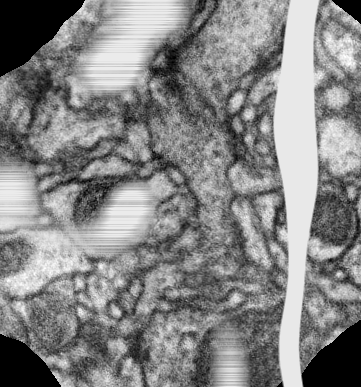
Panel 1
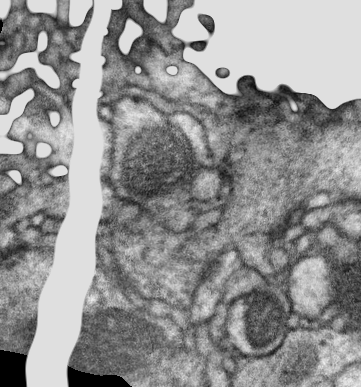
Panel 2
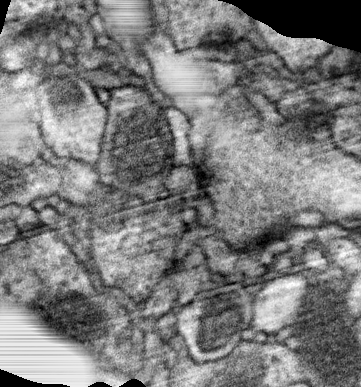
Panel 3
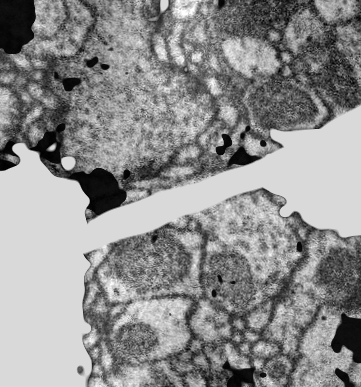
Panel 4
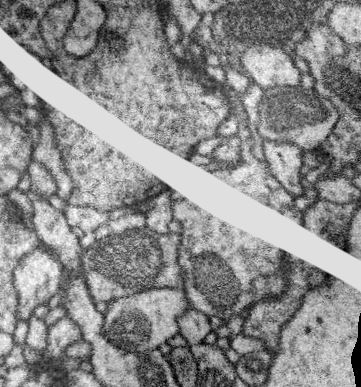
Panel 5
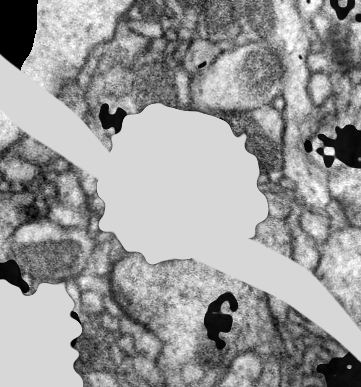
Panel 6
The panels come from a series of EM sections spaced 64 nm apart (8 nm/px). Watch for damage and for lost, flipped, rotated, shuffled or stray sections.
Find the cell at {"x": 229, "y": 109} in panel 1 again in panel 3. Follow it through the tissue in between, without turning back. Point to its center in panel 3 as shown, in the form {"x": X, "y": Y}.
{"x": 311, "y": 218}

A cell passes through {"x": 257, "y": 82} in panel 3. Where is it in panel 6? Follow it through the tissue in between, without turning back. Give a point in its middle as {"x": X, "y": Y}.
{"x": 315, "y": 223}

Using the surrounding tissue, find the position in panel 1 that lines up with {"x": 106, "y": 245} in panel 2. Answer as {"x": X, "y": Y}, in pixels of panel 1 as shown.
{"x": 151, "y": 296}

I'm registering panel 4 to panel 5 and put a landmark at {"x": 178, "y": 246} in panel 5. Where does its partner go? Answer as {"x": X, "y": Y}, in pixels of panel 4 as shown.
{"x": 197, "y": 247}

